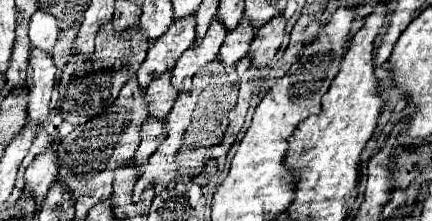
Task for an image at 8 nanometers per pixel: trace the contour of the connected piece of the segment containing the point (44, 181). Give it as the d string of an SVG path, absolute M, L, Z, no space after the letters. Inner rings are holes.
M46 150L44 154L36 156L36 160L24 172L26 194L34 198L34 202L42 202L46 198L46 192L54 184L56 176L58 176L56 154L52 150Z

